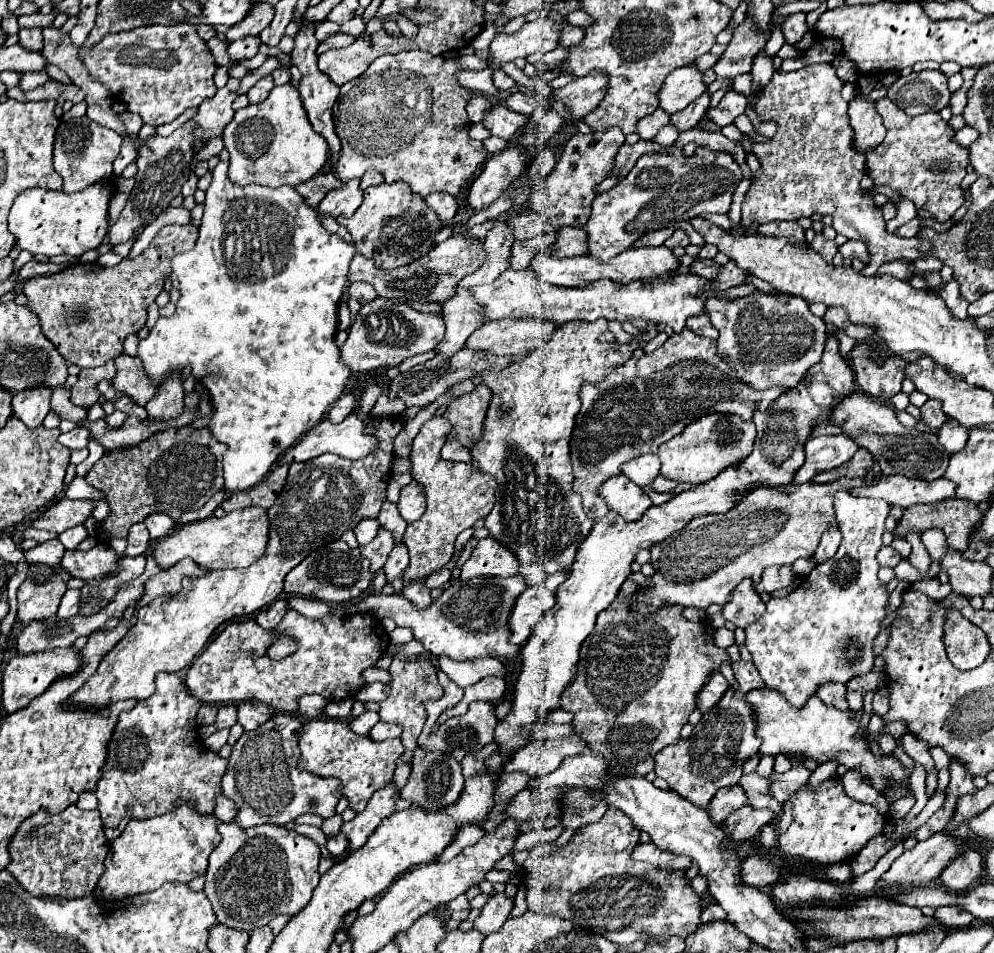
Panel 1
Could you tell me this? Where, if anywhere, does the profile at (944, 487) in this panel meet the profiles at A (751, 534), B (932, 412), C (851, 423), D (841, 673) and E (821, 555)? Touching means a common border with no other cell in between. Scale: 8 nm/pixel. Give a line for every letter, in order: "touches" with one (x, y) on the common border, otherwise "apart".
A: touches (866, 484)
B: apart
C: touches (913, 477)
D: touches (871, 497)
E: apart

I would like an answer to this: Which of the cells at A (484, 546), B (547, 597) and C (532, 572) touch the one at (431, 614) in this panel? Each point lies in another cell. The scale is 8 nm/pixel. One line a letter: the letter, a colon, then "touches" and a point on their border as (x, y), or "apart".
A: touches (488, 577)
B: touches (507, 620)
C: touches (522, 578)

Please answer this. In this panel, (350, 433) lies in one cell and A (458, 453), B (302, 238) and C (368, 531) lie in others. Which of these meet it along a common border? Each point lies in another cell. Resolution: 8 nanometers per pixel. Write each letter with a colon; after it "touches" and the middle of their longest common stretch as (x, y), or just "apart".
A: apart
B: touches (299, 440)
C: apart

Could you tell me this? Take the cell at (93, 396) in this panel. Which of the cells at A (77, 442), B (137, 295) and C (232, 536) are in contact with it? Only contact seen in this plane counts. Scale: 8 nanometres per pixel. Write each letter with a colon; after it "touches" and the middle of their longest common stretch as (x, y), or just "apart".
A: apart
B: touches (98, 366)
C: apart

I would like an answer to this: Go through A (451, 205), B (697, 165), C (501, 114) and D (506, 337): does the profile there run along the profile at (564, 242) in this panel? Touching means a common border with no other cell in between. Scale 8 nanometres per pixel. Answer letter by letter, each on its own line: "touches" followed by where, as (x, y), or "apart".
A: apart
B: touches (587, 241)
C: apart
D: apart

